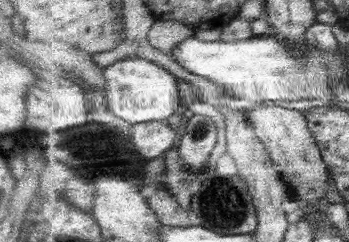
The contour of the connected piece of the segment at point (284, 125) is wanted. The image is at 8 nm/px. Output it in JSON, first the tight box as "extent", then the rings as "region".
{"extent":[243,105,330,198],"region":[[[259,105],[243,111],[257,136],[263,144],[266,144],[266,149],[274,160],[275,168],[284,176],[284,180],[288,182],[292,190],[299,185],[307,185],[317,198],[326,198],[330,183],[328,182],[329,170],[317,139],[307,125],[306,112],[278,105]]]}

